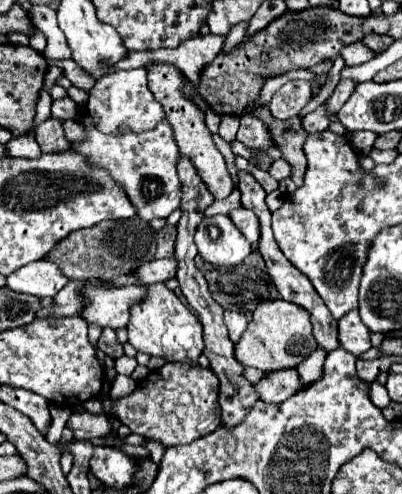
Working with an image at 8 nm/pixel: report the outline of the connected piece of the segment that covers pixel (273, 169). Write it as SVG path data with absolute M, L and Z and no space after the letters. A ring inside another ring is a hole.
M280 158L280 160L274 160L274 162L272 162L272 166L270 166L270 170L268 170L268 172L270 172L270 176L272 176L272 178L276 178L278 182L282 182L284 178L288 178L288 176L290 176L290 166L288 166L288 162L286 162L286 160L282 160L282 158Z

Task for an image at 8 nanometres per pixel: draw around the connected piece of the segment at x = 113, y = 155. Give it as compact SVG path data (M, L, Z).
M88 112L82 114L82 124L86 138L80 142L72 142L74 152L82 152L90 166L104 168L108 174L122 186L128 200L136 208L136 216L146 222L154 218L168 218L176 208L180 208L180 180L176 162L180 160L180 150L176 146L172 126L168 120L160 120L156 128L146 132L128 132L120 130L120 134L102 134L96 130L92 116Z

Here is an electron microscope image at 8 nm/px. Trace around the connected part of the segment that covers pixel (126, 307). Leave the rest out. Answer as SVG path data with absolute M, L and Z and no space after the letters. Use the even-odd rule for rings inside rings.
M106 282L100 284L86 284L80 290L80 296L88 300L88 306L78 312L86 320L86 324L98 324L100 328L118 330L128 326L130 308L134 302L142 302L148 294L148 288L142 284L132 286L108 286Z

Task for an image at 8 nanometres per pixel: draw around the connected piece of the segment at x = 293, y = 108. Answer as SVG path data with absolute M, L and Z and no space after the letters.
M290 80L272 96L270 112L280 120L288 120L292 116L298 116L310 98L312 90L306 80Z

